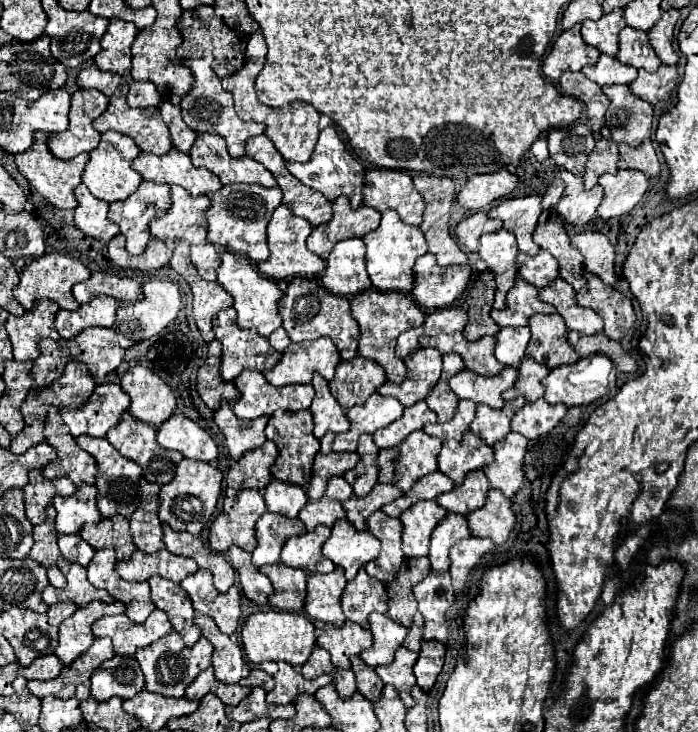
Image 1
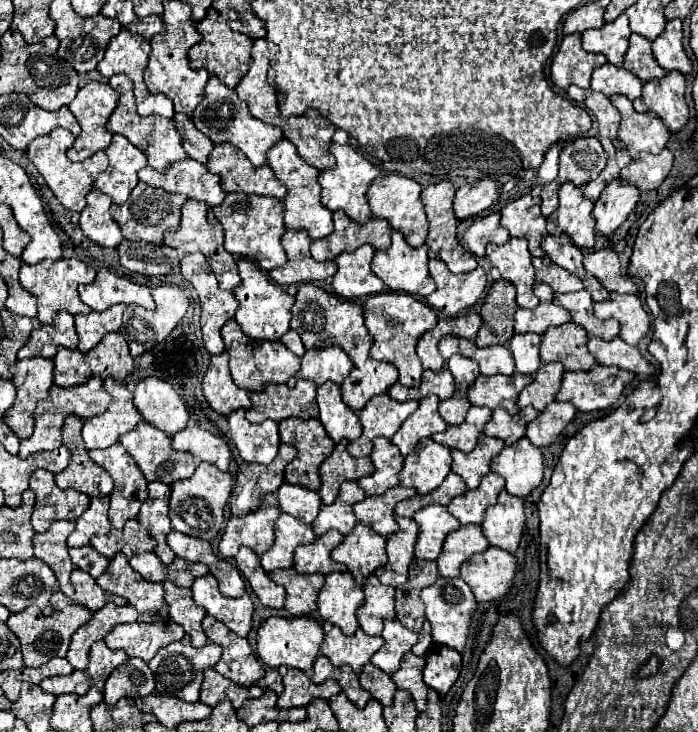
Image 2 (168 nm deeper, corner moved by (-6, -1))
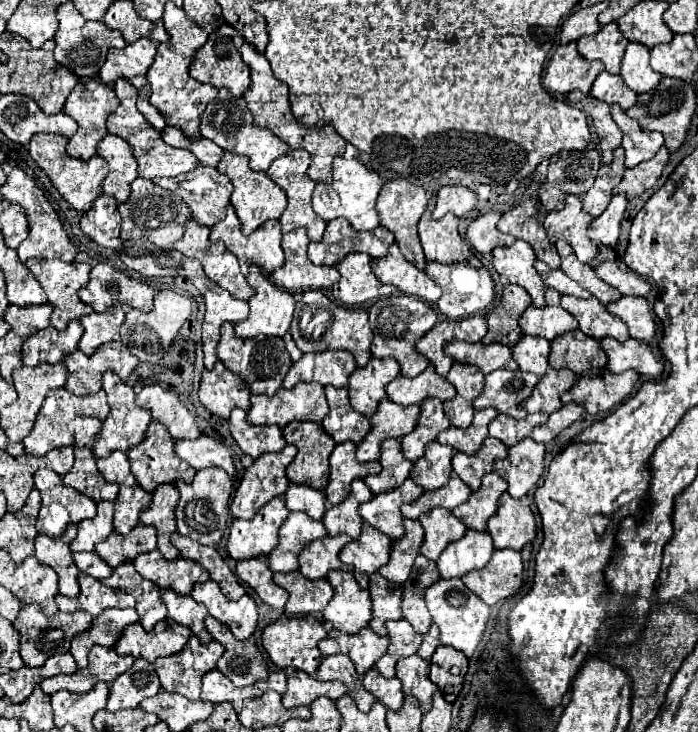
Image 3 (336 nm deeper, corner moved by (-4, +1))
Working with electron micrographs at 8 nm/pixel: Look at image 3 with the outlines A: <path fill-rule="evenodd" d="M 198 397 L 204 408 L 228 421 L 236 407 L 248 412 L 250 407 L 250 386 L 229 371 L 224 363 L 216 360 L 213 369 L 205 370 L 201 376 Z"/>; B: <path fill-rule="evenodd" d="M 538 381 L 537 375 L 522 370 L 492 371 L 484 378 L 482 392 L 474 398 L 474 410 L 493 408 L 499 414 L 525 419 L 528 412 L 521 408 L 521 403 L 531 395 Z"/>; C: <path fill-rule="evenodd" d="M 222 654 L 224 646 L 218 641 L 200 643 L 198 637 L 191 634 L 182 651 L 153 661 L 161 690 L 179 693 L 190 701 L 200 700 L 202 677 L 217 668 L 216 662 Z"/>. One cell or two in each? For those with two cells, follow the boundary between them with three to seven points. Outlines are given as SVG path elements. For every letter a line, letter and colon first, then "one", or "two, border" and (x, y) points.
A: one
B: one
C: one

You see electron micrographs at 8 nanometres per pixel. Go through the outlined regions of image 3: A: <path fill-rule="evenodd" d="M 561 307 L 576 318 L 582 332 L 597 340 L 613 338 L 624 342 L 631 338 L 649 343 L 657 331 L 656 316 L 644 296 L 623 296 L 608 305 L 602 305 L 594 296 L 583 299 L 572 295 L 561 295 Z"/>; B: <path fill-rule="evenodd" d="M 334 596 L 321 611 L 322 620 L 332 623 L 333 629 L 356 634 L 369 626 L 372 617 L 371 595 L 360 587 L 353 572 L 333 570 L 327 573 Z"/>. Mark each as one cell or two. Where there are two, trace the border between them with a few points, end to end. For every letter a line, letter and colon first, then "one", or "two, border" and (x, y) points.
A: two, border (605, 305), (610, 312), (615, 314), (627, 326), (629, 337)
B: one

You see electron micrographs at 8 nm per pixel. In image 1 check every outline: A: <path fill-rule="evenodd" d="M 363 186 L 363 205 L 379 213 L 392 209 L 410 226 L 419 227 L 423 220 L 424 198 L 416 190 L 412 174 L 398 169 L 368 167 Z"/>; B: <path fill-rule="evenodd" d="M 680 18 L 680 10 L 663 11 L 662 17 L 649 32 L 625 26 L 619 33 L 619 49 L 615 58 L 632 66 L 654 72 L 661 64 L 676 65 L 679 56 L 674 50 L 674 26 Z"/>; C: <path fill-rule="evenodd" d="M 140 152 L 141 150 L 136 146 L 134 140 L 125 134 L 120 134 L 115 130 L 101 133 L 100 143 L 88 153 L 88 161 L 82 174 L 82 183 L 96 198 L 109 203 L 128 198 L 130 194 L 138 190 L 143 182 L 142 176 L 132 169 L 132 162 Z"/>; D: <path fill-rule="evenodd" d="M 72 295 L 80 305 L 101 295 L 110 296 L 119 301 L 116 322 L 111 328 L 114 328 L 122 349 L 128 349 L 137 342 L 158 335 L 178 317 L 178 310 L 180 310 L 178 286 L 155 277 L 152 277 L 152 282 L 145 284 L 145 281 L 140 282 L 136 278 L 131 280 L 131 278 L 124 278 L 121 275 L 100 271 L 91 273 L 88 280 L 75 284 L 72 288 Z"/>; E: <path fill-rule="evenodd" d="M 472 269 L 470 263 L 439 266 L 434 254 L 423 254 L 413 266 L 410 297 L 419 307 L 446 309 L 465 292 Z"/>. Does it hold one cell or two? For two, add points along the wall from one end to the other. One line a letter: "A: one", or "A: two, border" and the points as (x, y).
A: one
B: two, border (647, 32), (650, 47), (661, 63)
C: one
D: two, border (141, 282), (142, 296), (139, 300), (119, 302)
E: one

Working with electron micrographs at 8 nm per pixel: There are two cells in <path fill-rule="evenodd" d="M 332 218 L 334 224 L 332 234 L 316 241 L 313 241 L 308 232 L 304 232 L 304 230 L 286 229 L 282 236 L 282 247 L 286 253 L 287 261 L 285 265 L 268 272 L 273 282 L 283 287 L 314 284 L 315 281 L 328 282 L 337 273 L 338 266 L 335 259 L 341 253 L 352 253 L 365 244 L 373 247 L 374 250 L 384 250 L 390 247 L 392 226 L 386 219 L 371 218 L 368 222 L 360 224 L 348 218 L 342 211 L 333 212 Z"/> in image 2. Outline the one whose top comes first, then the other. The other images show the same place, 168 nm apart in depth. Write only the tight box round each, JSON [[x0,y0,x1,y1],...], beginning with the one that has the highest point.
[[311,211,392,261],[268,229,337,285]]

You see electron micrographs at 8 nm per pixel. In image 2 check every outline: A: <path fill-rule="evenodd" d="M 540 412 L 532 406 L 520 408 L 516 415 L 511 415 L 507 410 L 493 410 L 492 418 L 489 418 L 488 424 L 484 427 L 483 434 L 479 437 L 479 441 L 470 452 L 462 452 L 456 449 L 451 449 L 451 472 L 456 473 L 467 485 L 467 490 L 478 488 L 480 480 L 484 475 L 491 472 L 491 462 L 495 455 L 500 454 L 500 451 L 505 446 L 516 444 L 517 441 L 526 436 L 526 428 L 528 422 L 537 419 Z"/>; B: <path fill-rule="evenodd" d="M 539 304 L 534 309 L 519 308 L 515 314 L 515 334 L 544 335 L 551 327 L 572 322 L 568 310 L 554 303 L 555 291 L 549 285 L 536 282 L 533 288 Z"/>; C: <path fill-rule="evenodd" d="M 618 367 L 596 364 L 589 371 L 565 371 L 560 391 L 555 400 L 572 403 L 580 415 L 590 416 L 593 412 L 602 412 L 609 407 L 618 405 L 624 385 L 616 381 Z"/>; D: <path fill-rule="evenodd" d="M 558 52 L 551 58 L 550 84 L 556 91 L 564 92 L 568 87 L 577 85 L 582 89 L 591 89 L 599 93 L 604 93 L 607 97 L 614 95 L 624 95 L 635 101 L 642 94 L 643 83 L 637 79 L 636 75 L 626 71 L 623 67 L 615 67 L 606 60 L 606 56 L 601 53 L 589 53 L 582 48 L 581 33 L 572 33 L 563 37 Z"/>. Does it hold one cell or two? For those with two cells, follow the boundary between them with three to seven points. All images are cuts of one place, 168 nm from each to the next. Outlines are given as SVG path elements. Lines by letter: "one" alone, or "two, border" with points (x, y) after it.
A: two, border (483, 434), (500, 438), (505, 445)
B: one
C: one
D: two, border (606, 62), (591, 73), (591, 87)

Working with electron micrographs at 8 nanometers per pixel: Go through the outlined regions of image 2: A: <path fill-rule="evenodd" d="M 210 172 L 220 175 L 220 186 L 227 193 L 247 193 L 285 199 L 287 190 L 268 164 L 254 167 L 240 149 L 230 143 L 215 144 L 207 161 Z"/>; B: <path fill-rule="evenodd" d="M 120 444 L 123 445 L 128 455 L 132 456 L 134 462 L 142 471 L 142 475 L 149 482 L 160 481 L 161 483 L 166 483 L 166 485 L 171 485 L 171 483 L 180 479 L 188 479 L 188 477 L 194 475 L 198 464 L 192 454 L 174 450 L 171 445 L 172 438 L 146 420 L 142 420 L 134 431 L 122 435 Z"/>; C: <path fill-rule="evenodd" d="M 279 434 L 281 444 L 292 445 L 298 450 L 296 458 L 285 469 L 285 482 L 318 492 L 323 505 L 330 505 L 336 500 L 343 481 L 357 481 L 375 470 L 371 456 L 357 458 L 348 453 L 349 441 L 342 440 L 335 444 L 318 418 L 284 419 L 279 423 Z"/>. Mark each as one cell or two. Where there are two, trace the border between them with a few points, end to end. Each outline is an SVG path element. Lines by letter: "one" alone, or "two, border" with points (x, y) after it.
A: one
B: one
C: two, border (335, 444), (331, 453), (319, 465), (318, 474), (321, 484), (318, 491)

